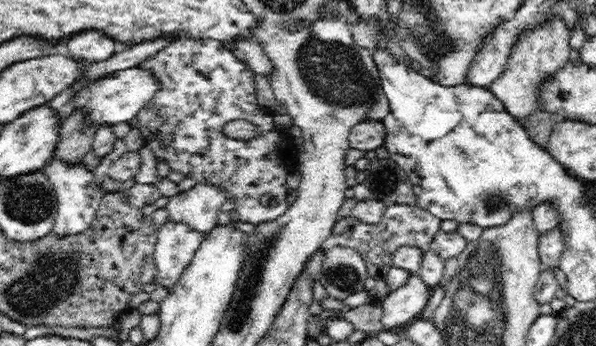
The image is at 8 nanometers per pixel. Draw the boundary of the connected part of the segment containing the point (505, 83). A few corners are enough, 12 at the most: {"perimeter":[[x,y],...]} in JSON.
{"perimeter":[[560,17],[518,37],[488,88],[523,125],[540,85],[564,65],[572,31]]}

